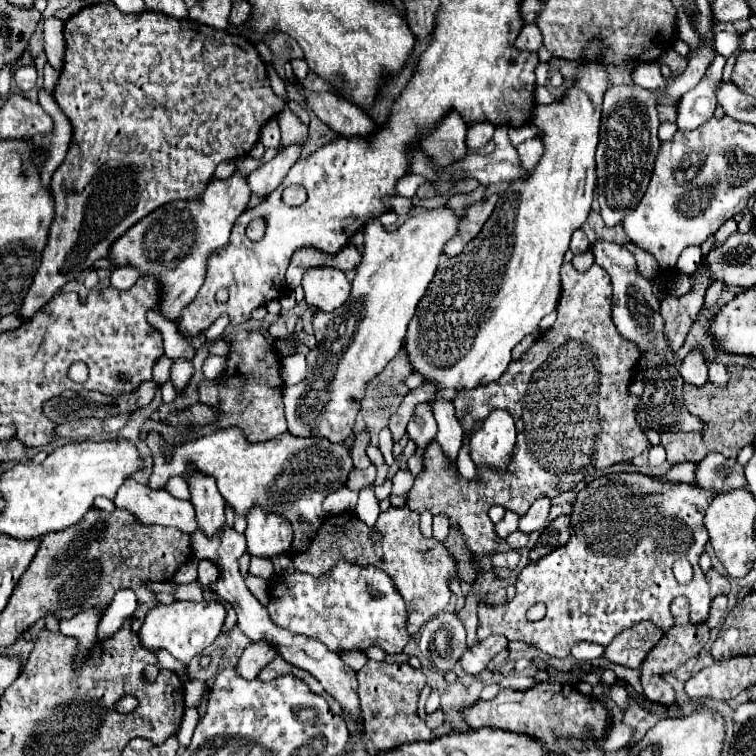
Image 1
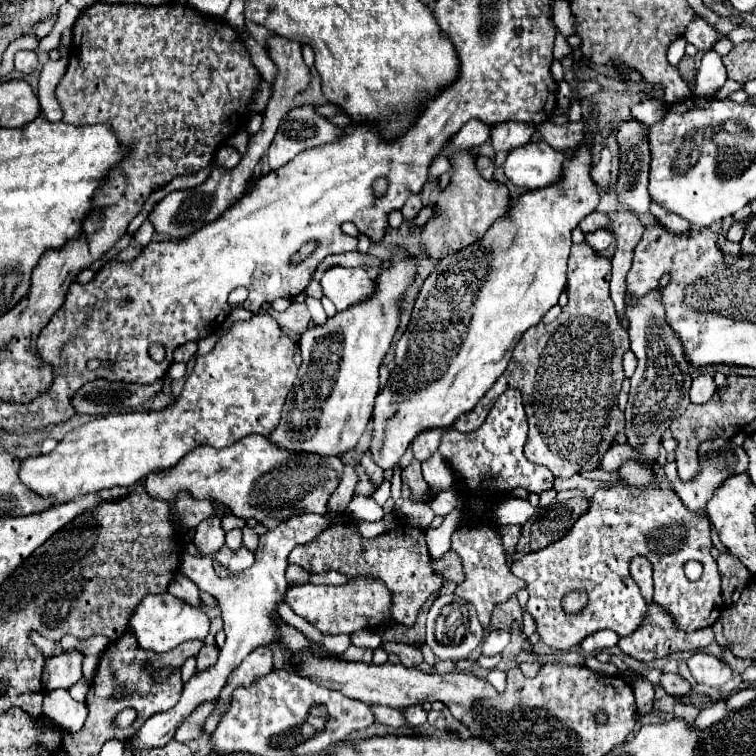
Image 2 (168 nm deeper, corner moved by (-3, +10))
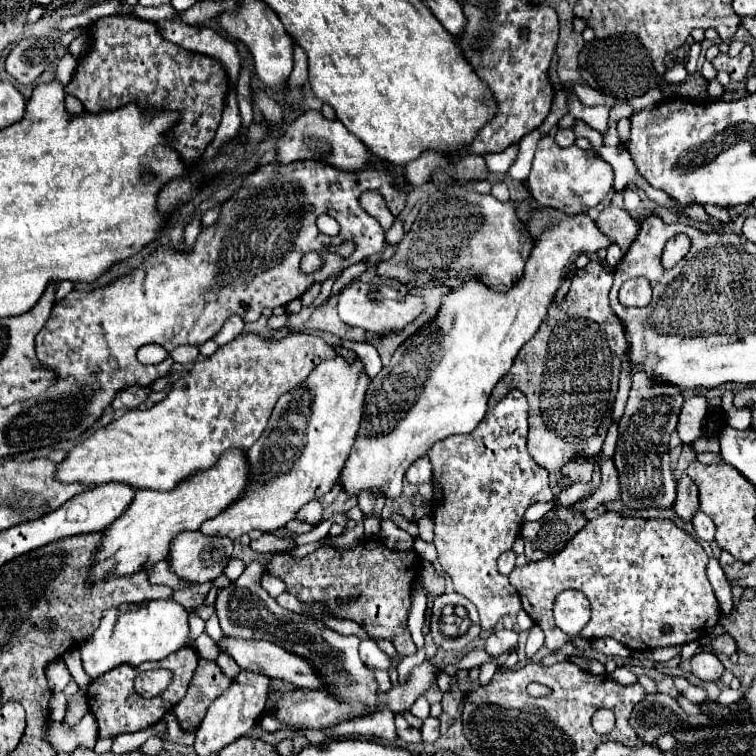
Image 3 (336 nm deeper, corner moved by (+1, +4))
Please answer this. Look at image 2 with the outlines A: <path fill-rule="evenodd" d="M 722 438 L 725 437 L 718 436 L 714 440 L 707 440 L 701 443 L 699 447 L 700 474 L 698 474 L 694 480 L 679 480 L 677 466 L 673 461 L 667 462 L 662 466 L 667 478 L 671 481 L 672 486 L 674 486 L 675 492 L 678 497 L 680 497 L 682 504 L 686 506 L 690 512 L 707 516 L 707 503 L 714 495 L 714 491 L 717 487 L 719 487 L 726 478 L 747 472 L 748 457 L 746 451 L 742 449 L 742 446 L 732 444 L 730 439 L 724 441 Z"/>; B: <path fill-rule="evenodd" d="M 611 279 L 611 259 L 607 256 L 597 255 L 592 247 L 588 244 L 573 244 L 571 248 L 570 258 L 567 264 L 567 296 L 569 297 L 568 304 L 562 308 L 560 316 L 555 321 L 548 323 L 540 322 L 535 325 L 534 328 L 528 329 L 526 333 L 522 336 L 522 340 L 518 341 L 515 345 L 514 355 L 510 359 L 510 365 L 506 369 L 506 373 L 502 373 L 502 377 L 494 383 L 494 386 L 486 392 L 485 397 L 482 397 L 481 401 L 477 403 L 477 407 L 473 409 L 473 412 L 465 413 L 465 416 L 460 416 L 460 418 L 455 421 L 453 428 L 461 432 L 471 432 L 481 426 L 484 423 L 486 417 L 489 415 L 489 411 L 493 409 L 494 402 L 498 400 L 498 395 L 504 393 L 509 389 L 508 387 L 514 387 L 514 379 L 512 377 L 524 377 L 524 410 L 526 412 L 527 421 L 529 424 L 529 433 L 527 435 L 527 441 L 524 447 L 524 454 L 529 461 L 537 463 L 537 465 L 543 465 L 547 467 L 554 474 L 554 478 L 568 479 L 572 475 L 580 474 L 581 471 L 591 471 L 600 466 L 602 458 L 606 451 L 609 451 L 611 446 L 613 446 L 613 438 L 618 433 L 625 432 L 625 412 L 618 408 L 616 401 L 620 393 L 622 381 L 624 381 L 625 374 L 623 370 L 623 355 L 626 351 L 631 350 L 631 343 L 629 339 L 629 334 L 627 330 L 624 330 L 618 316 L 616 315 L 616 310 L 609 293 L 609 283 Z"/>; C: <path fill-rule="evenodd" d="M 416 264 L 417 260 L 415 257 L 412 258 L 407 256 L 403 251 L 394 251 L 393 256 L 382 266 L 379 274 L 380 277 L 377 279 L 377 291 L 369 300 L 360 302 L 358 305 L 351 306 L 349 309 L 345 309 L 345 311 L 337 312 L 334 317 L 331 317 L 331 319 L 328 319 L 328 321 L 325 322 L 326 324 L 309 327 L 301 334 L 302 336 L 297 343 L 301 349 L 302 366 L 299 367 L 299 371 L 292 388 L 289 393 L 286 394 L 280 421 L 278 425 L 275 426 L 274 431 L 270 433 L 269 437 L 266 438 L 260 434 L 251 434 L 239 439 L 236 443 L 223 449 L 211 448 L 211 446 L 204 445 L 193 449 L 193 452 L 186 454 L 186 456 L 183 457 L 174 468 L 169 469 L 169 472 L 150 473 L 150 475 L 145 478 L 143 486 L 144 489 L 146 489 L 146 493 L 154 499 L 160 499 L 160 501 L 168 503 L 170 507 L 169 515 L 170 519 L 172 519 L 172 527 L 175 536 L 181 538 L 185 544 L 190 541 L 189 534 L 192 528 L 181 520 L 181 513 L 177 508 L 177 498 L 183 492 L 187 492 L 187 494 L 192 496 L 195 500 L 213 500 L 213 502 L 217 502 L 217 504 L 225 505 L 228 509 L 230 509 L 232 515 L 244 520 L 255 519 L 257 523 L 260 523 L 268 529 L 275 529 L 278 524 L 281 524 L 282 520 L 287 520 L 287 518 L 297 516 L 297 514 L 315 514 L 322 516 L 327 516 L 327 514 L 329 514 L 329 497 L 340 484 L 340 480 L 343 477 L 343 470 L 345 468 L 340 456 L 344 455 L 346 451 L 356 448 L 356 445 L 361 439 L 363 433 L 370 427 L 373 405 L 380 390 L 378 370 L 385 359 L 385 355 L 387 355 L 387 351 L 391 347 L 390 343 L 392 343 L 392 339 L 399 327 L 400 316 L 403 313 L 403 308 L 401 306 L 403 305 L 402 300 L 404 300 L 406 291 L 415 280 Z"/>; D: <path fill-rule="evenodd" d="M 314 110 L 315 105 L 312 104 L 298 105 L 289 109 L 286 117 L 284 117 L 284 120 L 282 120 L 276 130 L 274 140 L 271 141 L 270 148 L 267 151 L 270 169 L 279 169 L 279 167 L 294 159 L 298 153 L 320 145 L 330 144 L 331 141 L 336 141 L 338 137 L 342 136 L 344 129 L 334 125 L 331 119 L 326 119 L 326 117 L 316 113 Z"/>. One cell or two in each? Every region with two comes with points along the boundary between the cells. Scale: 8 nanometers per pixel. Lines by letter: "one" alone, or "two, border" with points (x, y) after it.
A: one
B: one
C: two, border (267, 438), (278, 449), (285, 449), (294, 453), (312, 453), (320, 456), (339, 456)
D: one

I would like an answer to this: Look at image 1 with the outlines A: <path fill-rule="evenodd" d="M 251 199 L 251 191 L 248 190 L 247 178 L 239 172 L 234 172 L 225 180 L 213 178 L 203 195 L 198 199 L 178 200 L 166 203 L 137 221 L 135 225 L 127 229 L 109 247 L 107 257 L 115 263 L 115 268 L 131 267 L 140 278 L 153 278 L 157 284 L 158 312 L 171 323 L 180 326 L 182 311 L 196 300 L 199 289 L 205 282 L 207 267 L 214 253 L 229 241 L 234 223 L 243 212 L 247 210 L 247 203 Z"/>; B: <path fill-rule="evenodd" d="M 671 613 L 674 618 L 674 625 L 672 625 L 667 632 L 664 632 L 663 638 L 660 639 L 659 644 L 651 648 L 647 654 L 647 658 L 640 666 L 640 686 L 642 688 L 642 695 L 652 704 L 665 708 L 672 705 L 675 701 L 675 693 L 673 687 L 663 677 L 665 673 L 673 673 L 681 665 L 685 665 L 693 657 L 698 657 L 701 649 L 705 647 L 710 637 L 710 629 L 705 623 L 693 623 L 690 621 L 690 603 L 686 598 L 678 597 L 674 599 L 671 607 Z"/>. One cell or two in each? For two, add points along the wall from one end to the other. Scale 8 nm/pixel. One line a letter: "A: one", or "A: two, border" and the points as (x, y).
A: one
B: one

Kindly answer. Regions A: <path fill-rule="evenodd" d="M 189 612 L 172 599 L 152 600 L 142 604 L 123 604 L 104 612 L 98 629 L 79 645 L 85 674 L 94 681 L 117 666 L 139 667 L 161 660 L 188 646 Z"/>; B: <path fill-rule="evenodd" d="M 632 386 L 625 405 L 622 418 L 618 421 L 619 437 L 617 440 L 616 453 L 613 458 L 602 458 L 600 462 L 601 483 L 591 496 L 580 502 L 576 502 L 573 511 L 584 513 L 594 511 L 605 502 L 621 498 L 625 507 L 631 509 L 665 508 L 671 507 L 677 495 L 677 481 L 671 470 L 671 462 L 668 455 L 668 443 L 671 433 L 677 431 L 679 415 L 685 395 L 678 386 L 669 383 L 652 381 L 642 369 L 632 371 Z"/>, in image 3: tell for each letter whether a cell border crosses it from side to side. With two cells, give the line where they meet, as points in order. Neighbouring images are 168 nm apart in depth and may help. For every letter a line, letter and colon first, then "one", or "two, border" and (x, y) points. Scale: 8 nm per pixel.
A: one
B: two, border (613, 458), (613, 463), (618, 473), (619, 497)

